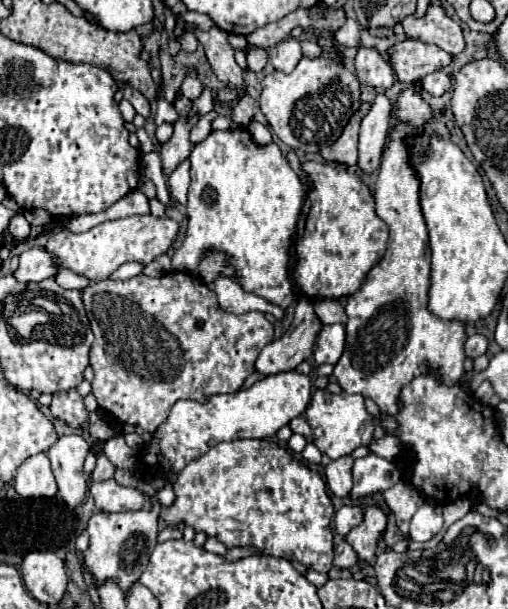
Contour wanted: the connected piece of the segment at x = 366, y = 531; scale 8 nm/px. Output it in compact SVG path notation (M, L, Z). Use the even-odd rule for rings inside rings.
M367 504L363 508L363 522L355 526L345 540L355 548L357 556L365 562L371 562L375 558L377 540L387 528L387 514L377 504Z

